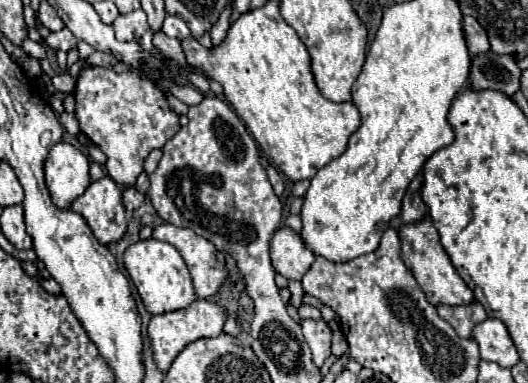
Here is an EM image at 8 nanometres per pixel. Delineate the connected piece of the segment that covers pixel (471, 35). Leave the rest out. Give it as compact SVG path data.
M472 16L464 18L464 34L466 34L468 50L470 50L472 56L486 54L490 50L488 34L486 34L486 30L482 28L482 24L476 18L472 18Z

